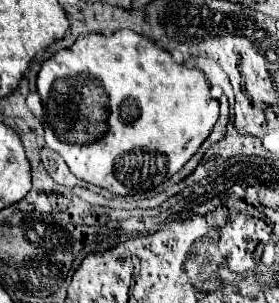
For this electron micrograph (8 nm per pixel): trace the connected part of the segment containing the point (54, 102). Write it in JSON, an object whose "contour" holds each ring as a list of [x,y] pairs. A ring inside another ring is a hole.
{"contour":[[[131,29],[109,37],[79,35],[69,49],[57,51],[41,65],[37,91],[43,101],[45,143],[63,157],[75,177],[115,195],[147,193],[171,179],[195,155],[219,117],[219,103],[211,97],[205,75],[175,63],[171,53]]]}

